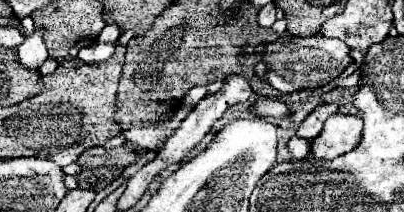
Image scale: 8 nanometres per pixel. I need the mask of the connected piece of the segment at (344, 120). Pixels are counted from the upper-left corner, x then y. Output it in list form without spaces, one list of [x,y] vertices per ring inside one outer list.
[[[333,115],[325,121],[323,133],[313,139],[311,155],[317,159],[333,159],[345,155],[361,141],[363,119],[359,115]]]

